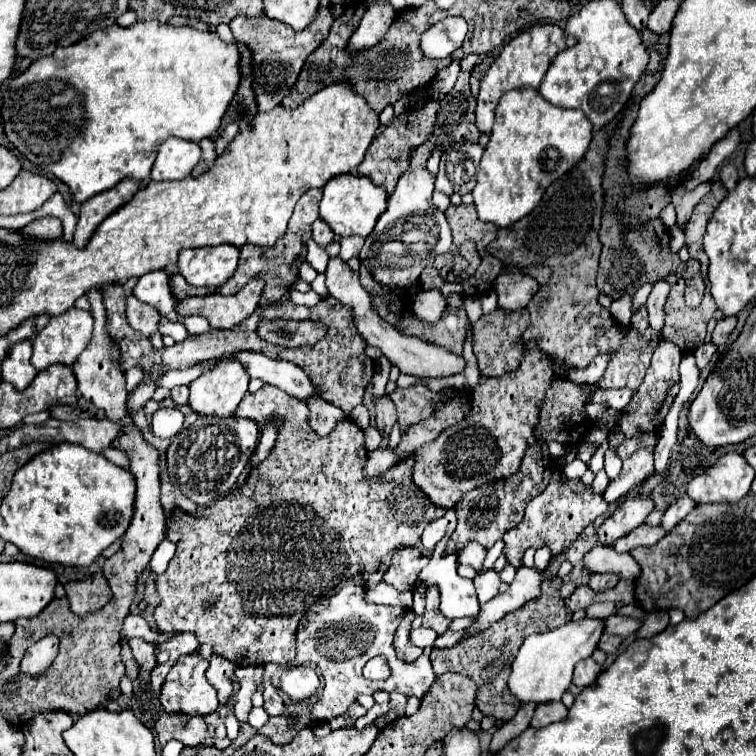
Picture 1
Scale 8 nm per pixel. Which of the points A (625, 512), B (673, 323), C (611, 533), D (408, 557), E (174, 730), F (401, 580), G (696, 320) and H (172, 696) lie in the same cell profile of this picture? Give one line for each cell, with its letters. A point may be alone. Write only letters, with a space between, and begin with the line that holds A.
A C
B G
D F
E
H

